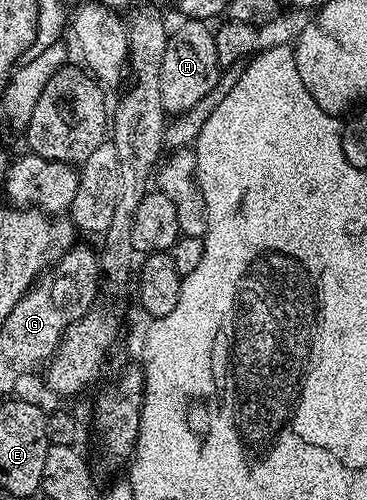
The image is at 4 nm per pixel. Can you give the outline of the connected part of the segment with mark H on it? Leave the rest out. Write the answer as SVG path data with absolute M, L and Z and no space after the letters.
M186 20L181 24L183 26L166 39L164 64L160 68L162 107L170 116L187 114L196 108L196 104L215 88L220 73L214 30L206 27L209 25L202 20Z

